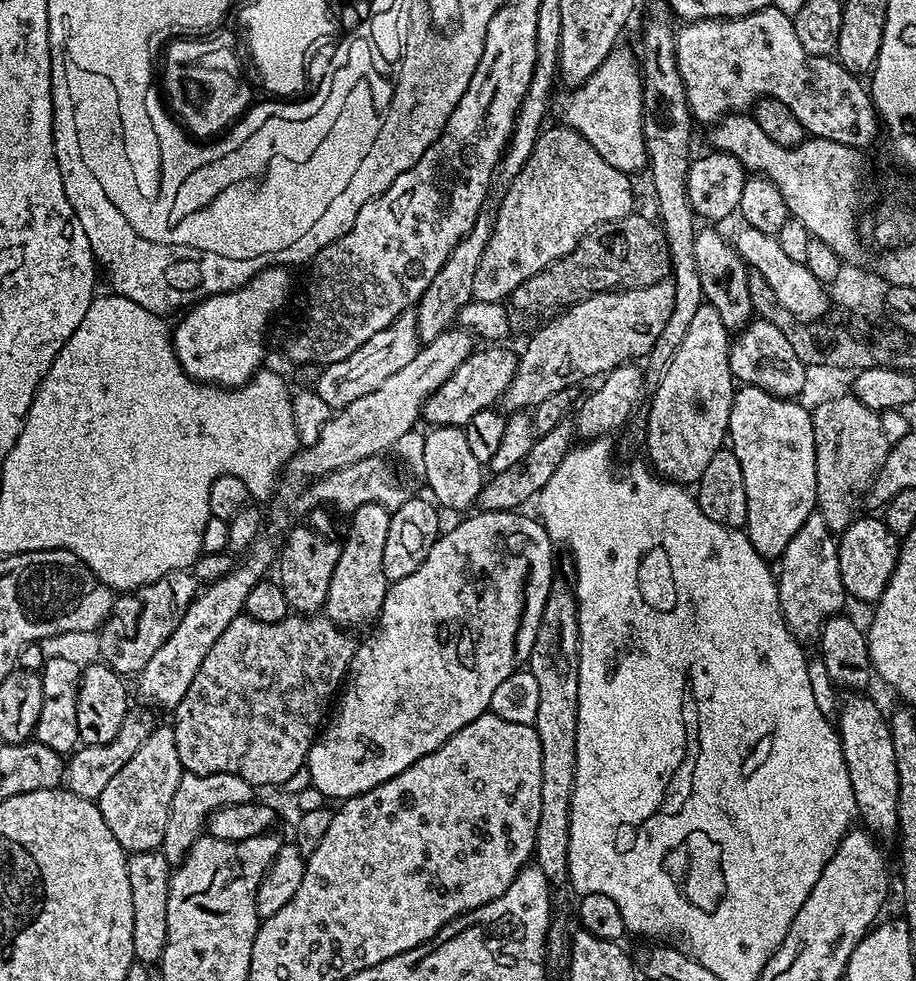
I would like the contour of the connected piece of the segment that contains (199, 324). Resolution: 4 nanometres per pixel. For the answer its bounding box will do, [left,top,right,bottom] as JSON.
[171,266,288,390]

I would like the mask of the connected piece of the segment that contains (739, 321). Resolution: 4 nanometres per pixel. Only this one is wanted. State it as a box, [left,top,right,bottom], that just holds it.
[694,226,754,334]

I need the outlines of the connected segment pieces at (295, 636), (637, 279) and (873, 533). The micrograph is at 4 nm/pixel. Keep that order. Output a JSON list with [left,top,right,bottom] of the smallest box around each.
[[171,614,358,786],[510,214,672,318],[838,515,900,606]]

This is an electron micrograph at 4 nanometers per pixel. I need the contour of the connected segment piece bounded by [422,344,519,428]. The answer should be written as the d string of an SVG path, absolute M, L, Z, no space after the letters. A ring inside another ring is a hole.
M502 344L475 349L466 362L430 396L424 404L423 421L433 427L467 427L478 410L493 407L511 384L519 357ZM488 348L488 349L486 349Z

